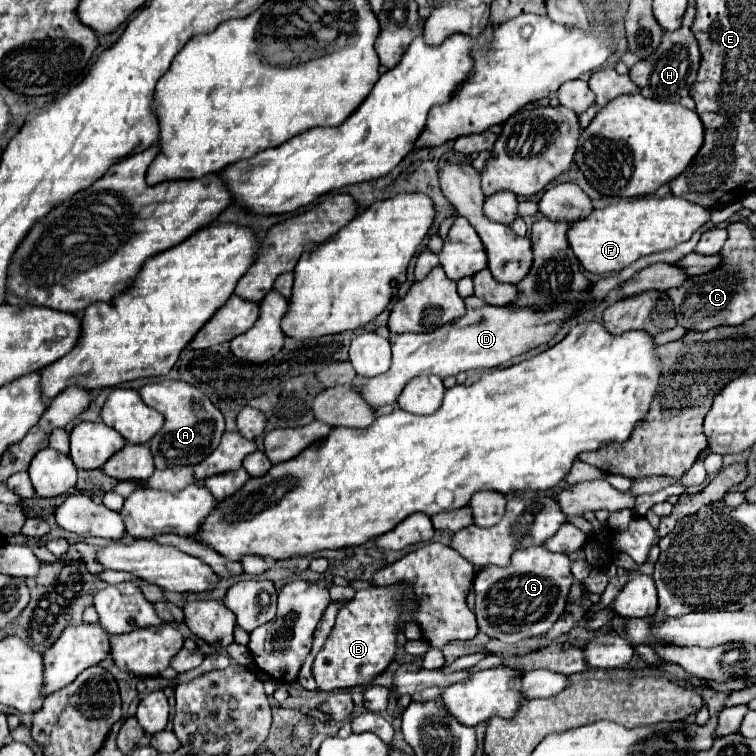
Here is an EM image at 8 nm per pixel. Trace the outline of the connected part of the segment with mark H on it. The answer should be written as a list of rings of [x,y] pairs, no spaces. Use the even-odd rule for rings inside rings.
[[[679,28],[675,32],[665,32],[653,56],[635,62],[629,70],[629,76],[639,86],[639,92],[645,98],[653,98],[661,102],[679,102],[679,98],[689,94],[689,86],[695,82],[697,70],[699,70],[697,40],[689,28]]]

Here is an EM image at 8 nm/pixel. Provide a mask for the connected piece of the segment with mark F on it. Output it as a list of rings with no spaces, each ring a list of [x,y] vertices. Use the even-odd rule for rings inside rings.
[[[675,196],[620,198],[605,208],[591,212],[587,220],[579,220],[579,224],[571,224],[567,232],[567,240],[577,260],[587,272],[609,274],[609,272],[621,272],[625,266],[633,264],[641,256],[649,256],[653,252],[675,248],[677,244],[687,242],[691,234],[699,226],[703,226],[709,218],[711,218],[711,210]]]

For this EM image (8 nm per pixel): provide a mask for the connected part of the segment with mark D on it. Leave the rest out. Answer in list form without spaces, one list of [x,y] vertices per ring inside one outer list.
[[[471,296],[465,300],[467,312],[451,324],[445,324],[433,332],[425,334],[401,334],[393,340],[393,364],[389,372],[375,376],[371,380],[359,378],[357,388],[363,398],[373,406],[393,404],[403,386],[423,374],[435,374],[439,378],[457,376],[459,372],[477,368],[495,368],[511,358],[525,354],[541,344],[547,344],[567,320],[563,320],[563,308],[553,308],[539,312],[533,308],[511,308],[511,306],[489,306],[487,302]]]

